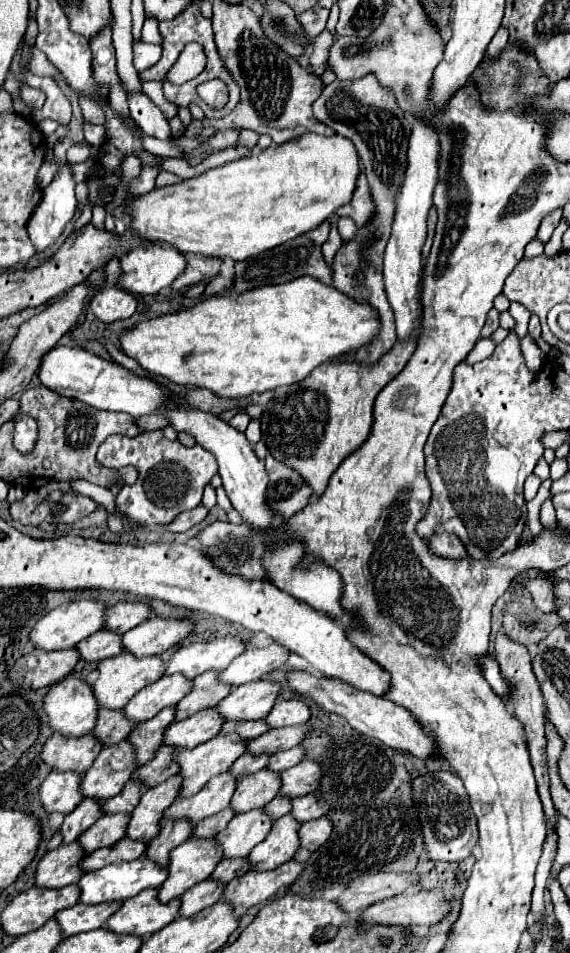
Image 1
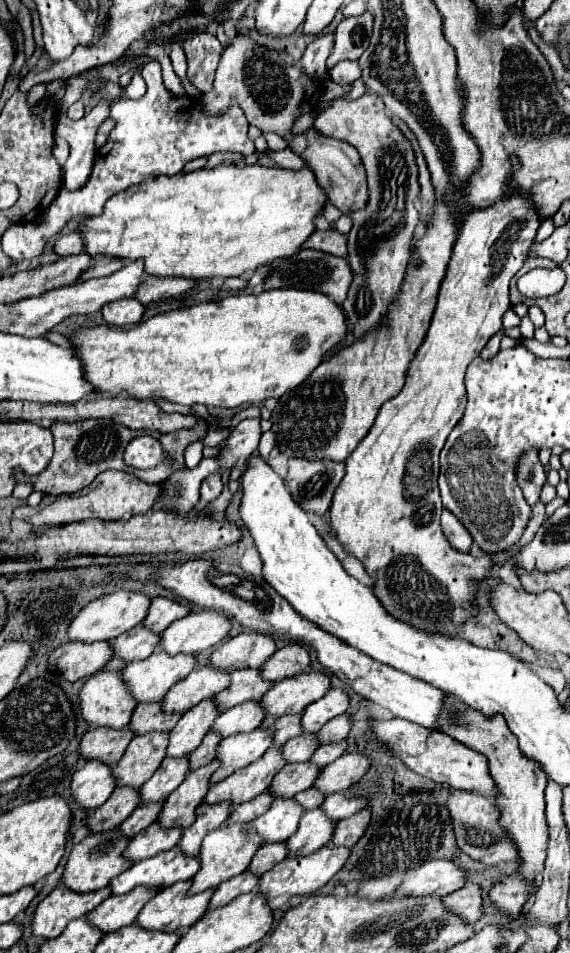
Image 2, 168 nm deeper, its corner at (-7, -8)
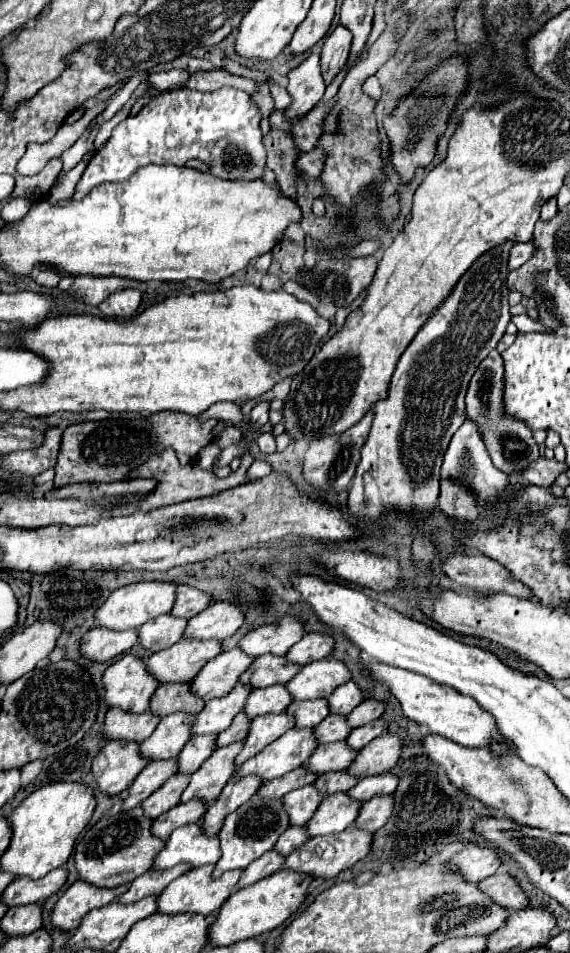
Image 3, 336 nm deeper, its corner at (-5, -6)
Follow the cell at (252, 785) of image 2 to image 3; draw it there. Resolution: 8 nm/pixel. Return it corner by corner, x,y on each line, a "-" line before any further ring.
290,729
272,745
268,745
268,749
248,759
236,771
236,775
256,773
264,777
264,781
270,781
304,765
316,747
318,741
314,737
314,729

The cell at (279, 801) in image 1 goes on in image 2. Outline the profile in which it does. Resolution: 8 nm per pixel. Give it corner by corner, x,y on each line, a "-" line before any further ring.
306,789
306,791
302,791
302,793
296,795
296,803
300,807
304,807
304,811
320,807
322,801
324,801
324,795
320,791
316,791
316,789

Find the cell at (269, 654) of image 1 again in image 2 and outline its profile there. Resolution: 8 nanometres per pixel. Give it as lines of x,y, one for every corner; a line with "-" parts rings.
286,645
278,649
266,663
260,667
260,675
266,681
282,681
286,677
302,673
306,667
310,667
310,653
304,645

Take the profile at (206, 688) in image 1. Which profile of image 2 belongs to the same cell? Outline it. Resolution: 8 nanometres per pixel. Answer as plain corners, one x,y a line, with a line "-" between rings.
240,669
230,673
230,685
214,697
218,711
226,711
244,701
258,701
270,689
270,681
260,677
258,669

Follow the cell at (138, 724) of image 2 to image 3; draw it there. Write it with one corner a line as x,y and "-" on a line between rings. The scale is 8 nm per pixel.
164,683
154,693
150,711
156,713
158,717
166,717
166,715
178,713
178,711
200,713
200,709
204,709
204,705
206,705
204,699
198,699
192,693
190,683

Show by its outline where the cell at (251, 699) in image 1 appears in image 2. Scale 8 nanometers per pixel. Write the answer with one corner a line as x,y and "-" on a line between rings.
302,671
300,675
274,683
258,703
270,717
302,713
308,703
320,699
328,691
328,685
330,679
326,673

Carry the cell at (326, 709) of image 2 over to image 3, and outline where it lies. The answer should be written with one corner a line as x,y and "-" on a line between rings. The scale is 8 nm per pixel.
348,681
344,685
340,685
330,697
328,697
328,703
330,703
330,711
332,713
352,713
352,709
364,701
364,693
360,691
360,687
354,683
354,681

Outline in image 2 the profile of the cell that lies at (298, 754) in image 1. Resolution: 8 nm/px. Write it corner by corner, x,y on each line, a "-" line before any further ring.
334,741
334,743
326,743
326,745
320,745
318,751
314,751
314,755
308,759
310,765
316,765
316,767
326,767
330,765
332,761
336,761
346,749
346,741

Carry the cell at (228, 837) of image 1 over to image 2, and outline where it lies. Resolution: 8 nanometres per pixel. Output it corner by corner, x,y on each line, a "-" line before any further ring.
276,799
268,807
268,811
252,823
262,835
264,843
280,843
286,841
298,829
302,813
302,807
294,799

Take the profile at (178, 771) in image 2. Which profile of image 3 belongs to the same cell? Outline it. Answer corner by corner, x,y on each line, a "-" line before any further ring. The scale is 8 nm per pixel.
194,735
178,755
178,771
194,773
216,749
218,735

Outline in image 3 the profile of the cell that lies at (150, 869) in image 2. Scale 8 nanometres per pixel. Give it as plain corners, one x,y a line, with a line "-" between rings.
200,821
192,825
178,827
170,839
166,841
166,847
158,853
154,867
156,869
168,869
182,861
192,863
192,867
216,863
220,859
220,841
218,837
208,837
204,829
200,829

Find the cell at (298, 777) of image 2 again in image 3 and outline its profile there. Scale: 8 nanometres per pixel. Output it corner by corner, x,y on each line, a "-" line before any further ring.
346,741
326,743
326,745
318,745
318,749
312,753
308,763
304,765
318,775
326,771
340,771
352,765
352,761
356,759
356,753
358,753
356,749
348,749

